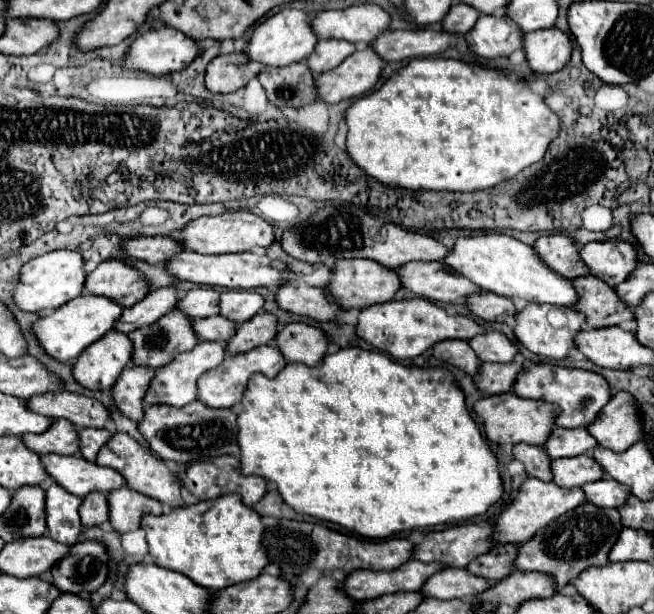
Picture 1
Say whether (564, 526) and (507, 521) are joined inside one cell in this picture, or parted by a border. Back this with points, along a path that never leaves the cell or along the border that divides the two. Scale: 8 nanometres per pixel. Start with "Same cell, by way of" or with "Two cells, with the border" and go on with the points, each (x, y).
Two cells, with the border (518, 544), (524, 543), (524, 540), (531, 539), (539, 529), (546, 527), (552, 520), (558, 519), (561, 515), (572, 511), (575, 507), (584, 503)

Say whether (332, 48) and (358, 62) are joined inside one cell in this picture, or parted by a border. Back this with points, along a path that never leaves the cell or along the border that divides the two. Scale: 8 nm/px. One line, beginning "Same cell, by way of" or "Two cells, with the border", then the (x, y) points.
Two cells, with the border (316, 76), (338, 67), (349, 55), (356, 51), (357, 47)

